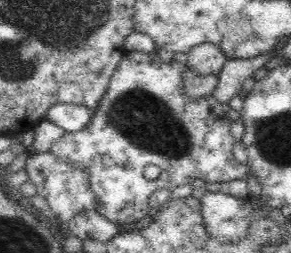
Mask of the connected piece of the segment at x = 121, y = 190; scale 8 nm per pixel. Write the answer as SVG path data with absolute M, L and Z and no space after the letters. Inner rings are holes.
M125 50L124 53L122 53L122 57L120 57L120 61L118 61L116 69L114 69L112 77L110 77L110 81L108 81L106 92L102 95L98 106L93 111L88 126L84 127L80 132L63 134L62 137L52 145L51 153L59 161L68 163L73 166L73 169L80 169L87 174L90 190L92 190L94 196L96 196L96 207L94 207L94 209L109 222L121 223L138 221L143 217L146 217L146 215L149 215L151 207L148 204L148 198L154 191L168 189L172 192L176 187L180 187L180 185L190 184L193 179L202 179L206 183L223 184L224 182L229 182L233 179L243 180L248 178L248 176L251 176L251 168L249 165L240 165L233 157L232 148L235 141L230 133L231 121L227 117L227 113L224 112L222 104L212 97L212 95L201 96L200 98L190 98L190 96L186 95L186 92L182 90L182 72L185 69L185 64L178 62L177 60L173 59L170 62L160 60L157 52ZM147 166L156 166L160 168L160 176L157 179L146 179L144 176L144 169L146 169Z

